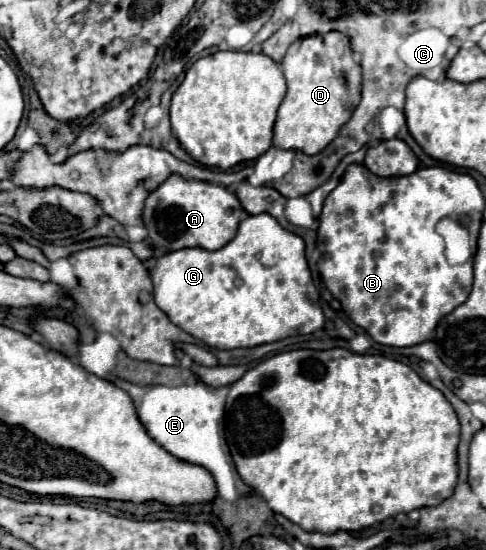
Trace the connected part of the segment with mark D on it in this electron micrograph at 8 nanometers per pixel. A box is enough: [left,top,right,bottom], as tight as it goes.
[273,31,361,155]

